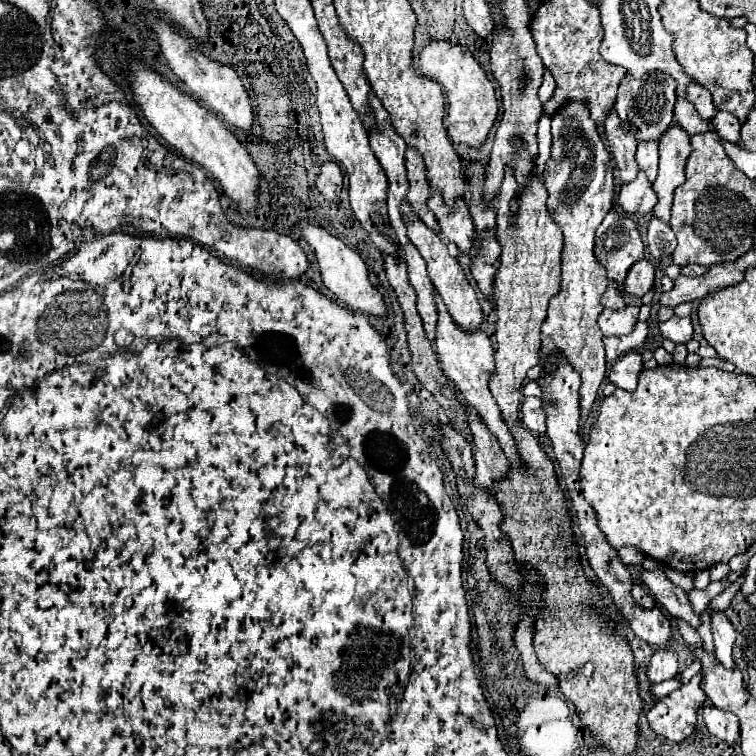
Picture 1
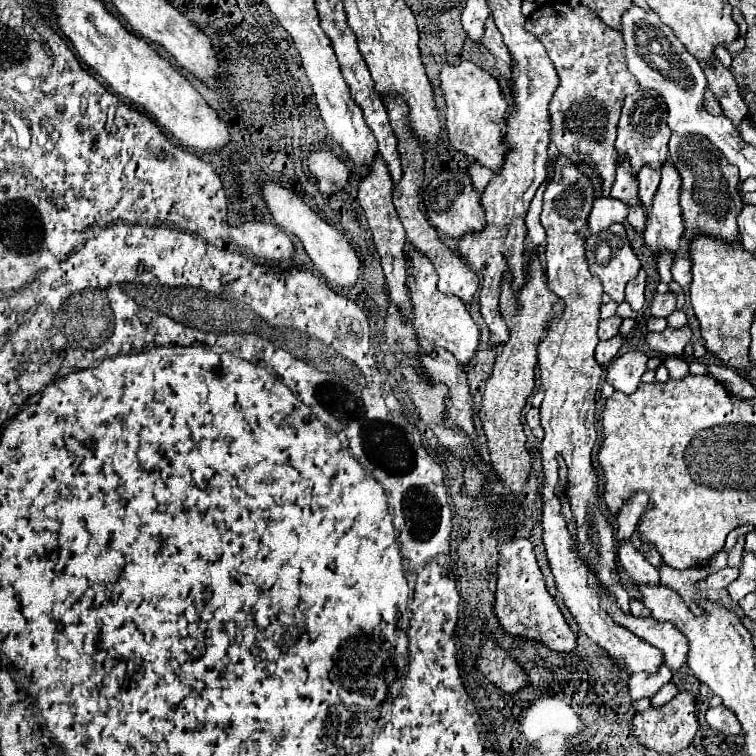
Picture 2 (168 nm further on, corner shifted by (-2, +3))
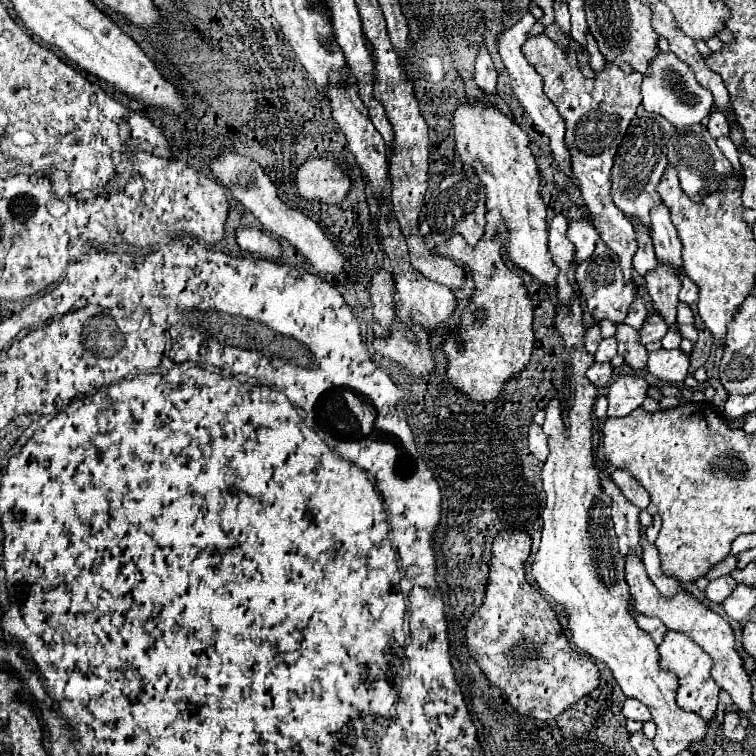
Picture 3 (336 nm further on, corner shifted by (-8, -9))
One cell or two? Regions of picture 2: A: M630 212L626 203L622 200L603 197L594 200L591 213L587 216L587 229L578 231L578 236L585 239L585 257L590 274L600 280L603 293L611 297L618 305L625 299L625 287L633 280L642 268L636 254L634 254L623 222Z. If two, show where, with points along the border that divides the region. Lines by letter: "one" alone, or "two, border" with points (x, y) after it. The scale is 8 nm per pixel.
A: two, border (622, 225), (615, 222), (596, 234), (589, 235), (585, 239)

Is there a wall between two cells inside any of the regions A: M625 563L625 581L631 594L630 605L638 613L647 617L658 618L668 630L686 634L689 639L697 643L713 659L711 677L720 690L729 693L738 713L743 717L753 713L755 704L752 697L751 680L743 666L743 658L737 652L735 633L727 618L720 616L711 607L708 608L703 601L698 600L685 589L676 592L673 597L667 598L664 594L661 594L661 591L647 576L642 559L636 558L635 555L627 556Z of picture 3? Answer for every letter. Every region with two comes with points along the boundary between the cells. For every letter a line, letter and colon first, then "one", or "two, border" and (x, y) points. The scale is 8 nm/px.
A: one

